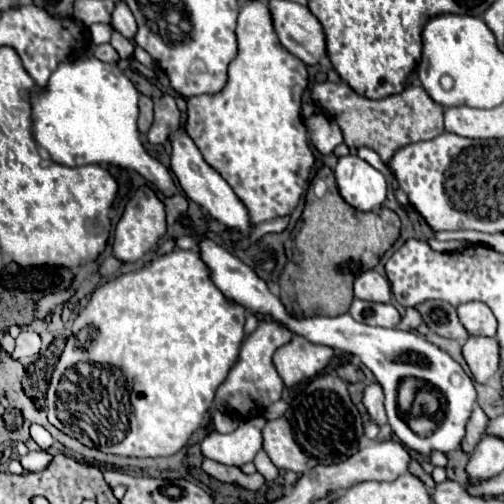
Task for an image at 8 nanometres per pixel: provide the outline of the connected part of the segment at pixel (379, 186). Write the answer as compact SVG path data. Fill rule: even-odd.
M342 156L334 168L340 196L356 210L370 212L386 200L386 178L358 156Z

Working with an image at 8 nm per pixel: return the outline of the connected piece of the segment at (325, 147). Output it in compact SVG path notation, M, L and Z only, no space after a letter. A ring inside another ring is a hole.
M322 114L310 116L310 118L304 118L304 126L308 128L310 140L322 156L330 154L338 144L342 144L342 132L332 118Z

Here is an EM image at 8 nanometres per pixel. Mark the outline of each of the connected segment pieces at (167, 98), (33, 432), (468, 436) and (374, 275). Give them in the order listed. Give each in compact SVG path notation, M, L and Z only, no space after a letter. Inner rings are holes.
M162 94L154 102L154 124L148 130L146 138L150 144L166 144L168 132L180 126L180 110L176 106L174 96Z
M32 424L32 426L30 426L30 436L32 436L32 440L34 440L42 450L48 450L48 448L54 444L54 438L50 436L50 432L48 432L44 426L40 426L40 424Z
M476 406L472 410L472 416L470 416L468 424L466 424L466 434L464 434L464 440L462 440L462 448L466 452L472 452L474 446L480 442L480 438L484 436L486 424L488 424L488 416L482 412L480 406Z
M368 270L356 278L354 296L368 302L390 302L390 284L376 270Z

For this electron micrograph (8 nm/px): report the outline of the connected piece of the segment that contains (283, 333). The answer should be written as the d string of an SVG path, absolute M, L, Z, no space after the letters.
M262 320L260 326L256 328L256 332L252 332L238 354L236 364L230 368L226 380L220 384L218 392L216 392L216 400L226 404L234 414L238 416L258 416L262 414L272 402L280 400L280 394L284 390L282 378L278 376L274 364L272 364L272 354L286 342L290 342L292 334L278 322L274 320Z

